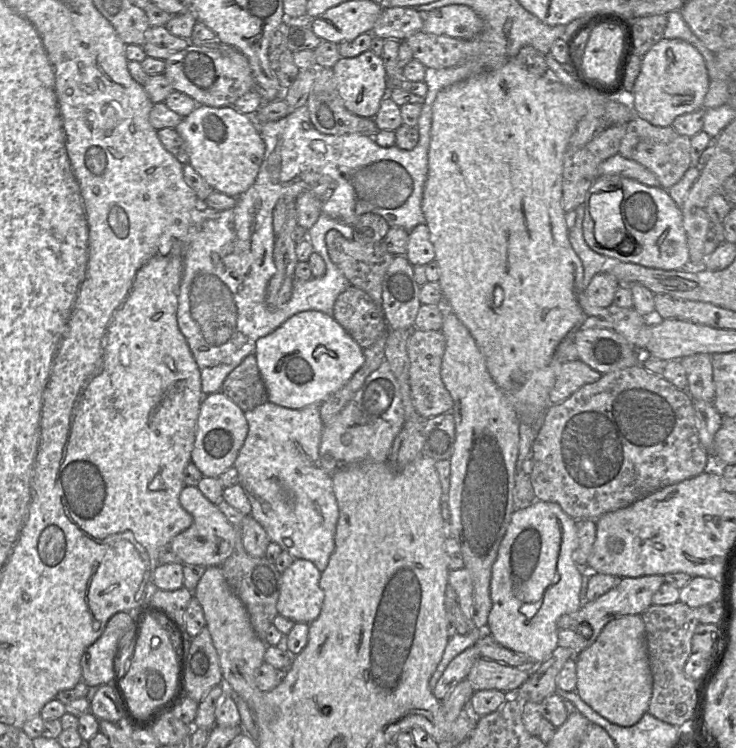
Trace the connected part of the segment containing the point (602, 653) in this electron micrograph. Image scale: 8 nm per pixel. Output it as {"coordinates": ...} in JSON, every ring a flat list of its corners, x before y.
{"coordinates":[[626,615,608,623,587,649,575,656,577,685,581,699,610,723,631,727,647,712,652,695,653,678,650,669,645,624,641,615]]}

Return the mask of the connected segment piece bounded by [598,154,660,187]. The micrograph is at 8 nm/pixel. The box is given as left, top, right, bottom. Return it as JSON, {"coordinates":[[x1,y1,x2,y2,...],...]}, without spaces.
{"coordinates":[[617,154,604,161,598,168,599,176,618,175,636,180,644,185,659,187,656,176,644,166]]}

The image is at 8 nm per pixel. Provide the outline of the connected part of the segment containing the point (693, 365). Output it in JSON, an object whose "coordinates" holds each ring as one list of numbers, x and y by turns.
{"coordinates":[[699,353,680,360,688,378,687,392,693,400,713,402,715,384,713,380,712,357]]}

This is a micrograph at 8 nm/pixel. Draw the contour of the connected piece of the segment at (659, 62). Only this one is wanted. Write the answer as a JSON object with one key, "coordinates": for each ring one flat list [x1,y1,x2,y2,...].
{"coordinates":[[662,38,642,57,641,70,631,92,633,111,654,126,671,126,678,116,703,107,709,81,704,58,693,45,677,38]]}

